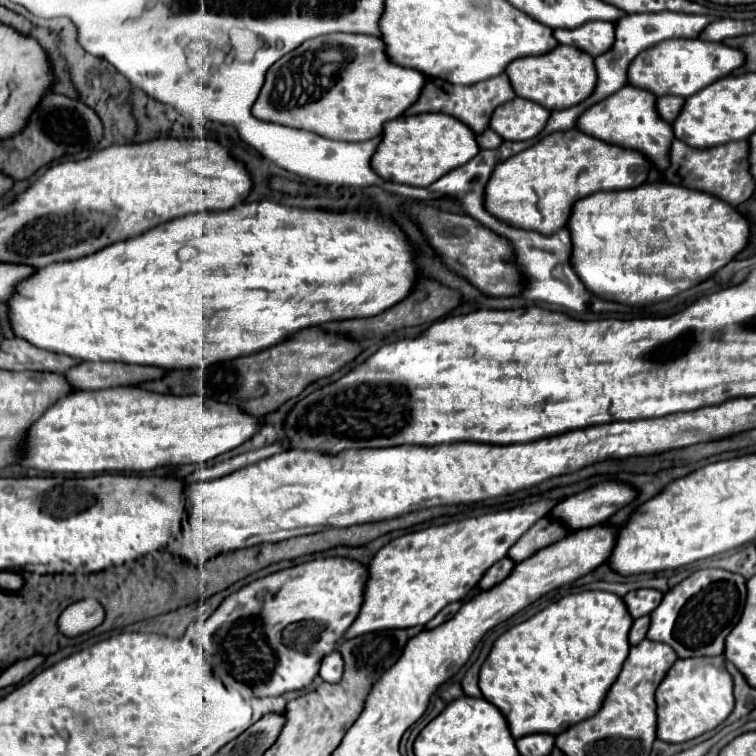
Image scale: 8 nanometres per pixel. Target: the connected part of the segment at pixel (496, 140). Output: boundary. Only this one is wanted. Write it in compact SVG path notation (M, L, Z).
M486 129L480 135L476 135L476 141L480 149L496 149L502 143L502 137L498 137L492 129Z

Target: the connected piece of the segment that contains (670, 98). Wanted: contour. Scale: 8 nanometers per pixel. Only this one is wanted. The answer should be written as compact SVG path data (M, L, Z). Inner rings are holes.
M664 95L664 97L658 97L656 101L656 111L658 115L666 121L666 123L672 123L676 119L676 115L680 113L684 105L684 99L682 97L676 97L676 95Z

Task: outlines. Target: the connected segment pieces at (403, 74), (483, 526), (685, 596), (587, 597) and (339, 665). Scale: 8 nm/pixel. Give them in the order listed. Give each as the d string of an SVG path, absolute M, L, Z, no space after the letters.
M332 33L302 43L268 69L266 83L252 107L252 115L260 121L312 131L326 139L368 141L382 133L382 125L386 121L400 117L418 99L424 81L426 75L420 71L390 63L380 37Z
M540 499L512 509L488 511L462 521L432 525L392 539L374 555L368 567L370 579L366 583L364 605L346 633L346 639L370 631L426 625L448 603L466 599L470 591L478 587L484 573L508 555L510 547L522 537L522 533L526 533L534 521L546 517L558 503L560 499Z
M700 569L688 579L672 587L662 603L650 613L650 641L662 641L670 645L680 659L698 655L722 655L724 641L740 621L746 603L746 579L738 573L724 569Z
M582 591L566 595L496 639L488 659L480 669L482 695L504 713L516 739L530 733L558 735L568 727L594 717L594 713L598 713L602 707L608 689L620 675L620 669L628 657L628 631L632 621L634 619L630 617L626 603L614 593Z
M334 651L330 655L326 655L322 659L322 667L320 667L320 677L328 683L336 683L338 679L342 679L342 673L344 673L344 661L342 661L342 655L340 651Z

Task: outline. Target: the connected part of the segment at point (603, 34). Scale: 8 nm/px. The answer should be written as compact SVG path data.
M588 21L578 29L554 29L554 37L562 45L574 45L592 57L598 57L612 47L614 25L608 21Z

